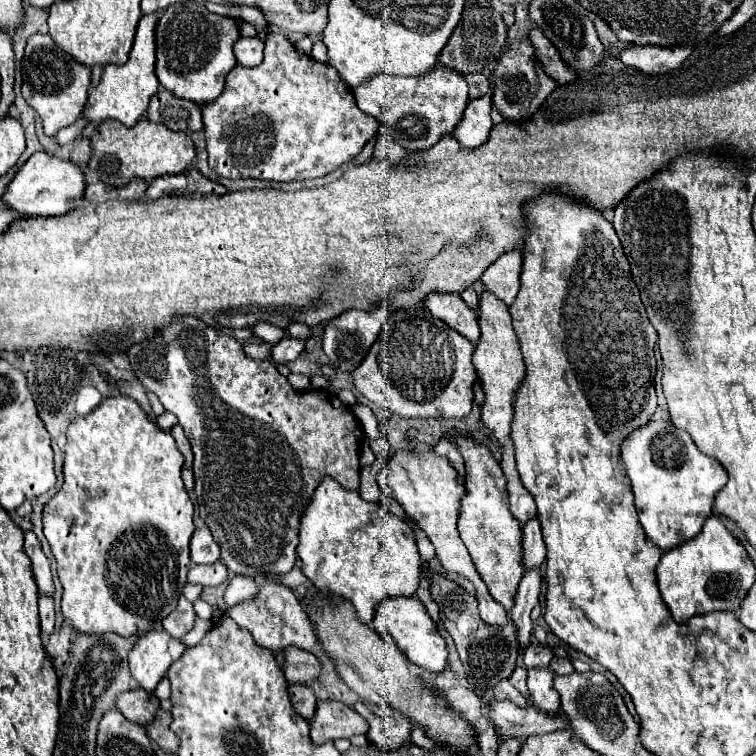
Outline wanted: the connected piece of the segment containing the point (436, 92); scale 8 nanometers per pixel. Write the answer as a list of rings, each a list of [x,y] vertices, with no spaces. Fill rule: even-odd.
[[[441,64],[427,72],[427,76],[419,78],[387,76],[387,72],[379,72],[379,76],[371,76],[371,80],[365,80],[351,92],[357,108],[387,126],[389,134],[409,152],[425,150],[445,134],[451,134],[469,100],[465,76],[459,76],[459,72],[451,72],[451,68],[443,68]]]

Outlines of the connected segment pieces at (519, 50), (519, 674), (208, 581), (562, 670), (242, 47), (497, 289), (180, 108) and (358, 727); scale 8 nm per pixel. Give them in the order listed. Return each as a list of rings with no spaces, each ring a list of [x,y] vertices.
[[[511,40],[503,48],[503,52],[501,52],[501,56],[493,68],[491,78],[495,82],[495,88],[491,94],[493,106],[501,112],[503,118],[515,120],[515,122],[517,120],[529,120],[539,110],[541,102],[549,96],[549,92],[553,92],[557,88],[557,82],[551,80],[543,72],[543,66],[535,58],[535,50],[527,40]]]
[[[519,664],[517,668],[515,668],[515,672],[511,674],[511,684],[515,684],[515,688],[519,688],[521,692],[525,690],[525,694],[529,696],[529,692],[527,692],[527,676],[525,676],[525,668]]]
[[[221,562],[215,564],[193,564],[189,568],[189,582],[201,584],[201,586],[217,586],[227,580],[227,568],[223,568]]]
[[[557,656],[551,660],[551,670],[555,674],[571,674],[571,672],[575,672],[569,658],[557,658]]]
[[[241,38],[233,50],[237,62],[243,66],[259,66],[263,62],[263,42],[259,38]]]
[[[515,248],[511,252],[505,252],[499,256],[481,276],[483,284],[497,294],[507,306],[515,300],[519,292],[519,274],[521,274],[521,250]]]
[[[159,90],[157,94],[153,94],[147,108],[147,118],[165,124],[169,130],[181,130],[181,132],[203,130],[201,106],[191,104],[191,100],[177,98],[167,90]]]
[[[335,700],[319,702],[311,720],[311,740],[315,744],[323,744],[335,738],[351,738],[355,734],[365,734],[367,730],[369,726],[363,716]]]

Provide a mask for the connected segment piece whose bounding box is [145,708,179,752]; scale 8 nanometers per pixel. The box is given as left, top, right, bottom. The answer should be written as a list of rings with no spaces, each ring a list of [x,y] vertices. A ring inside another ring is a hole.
[[[161,710],[155,714],[155,720],[151,724],[147,724],[147,736],[165,752],[177,752],[179,750],[179,738],[171,732],[169,728],[171,724],[171,714]]]

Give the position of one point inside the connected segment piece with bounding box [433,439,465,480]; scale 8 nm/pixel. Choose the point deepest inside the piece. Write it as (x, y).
(444, 448)

